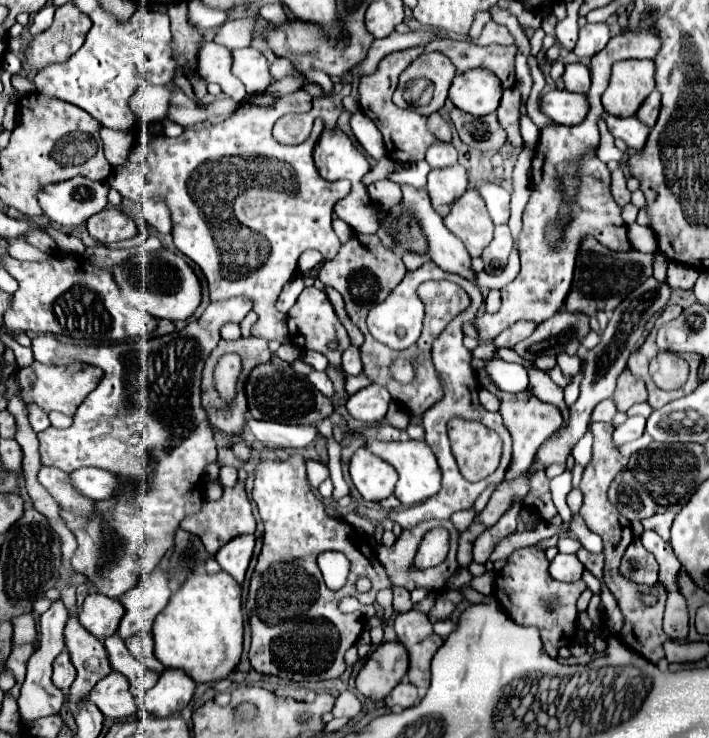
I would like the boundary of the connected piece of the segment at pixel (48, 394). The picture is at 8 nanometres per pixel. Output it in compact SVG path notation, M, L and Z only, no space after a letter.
M32 362L26 368L18 370L18 386L22 386L22 400L24 404L36 404L44 412L62 412L68 416L74 416L76 408L82 404L82 400L98 386L102 378L102 370L94 368L90 364L74 362L70 366L54 366L54 364L40 364Z

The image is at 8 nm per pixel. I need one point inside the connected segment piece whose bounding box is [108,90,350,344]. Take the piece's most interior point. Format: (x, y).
(199, 174)

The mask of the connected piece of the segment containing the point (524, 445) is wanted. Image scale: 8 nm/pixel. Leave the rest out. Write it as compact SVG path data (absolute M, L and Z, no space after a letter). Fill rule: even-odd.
M480 368L478 370L478 378L480 378L480 384L482 388L490 390L492 394L496 394L500 398L500 414L504 418L504 426L510 430L512 434L512 440L514 440L514 454L512 454L512 464L506 472L506 480L518 476L518 474L524 474L524 470L530 468L530 464L534 462L536 458L536 452L538 448L542 446L542 442L554 434L560 426L562 426L562 414L560 414L560 408L554 406L554 404L546 404L542 400L538 400L536 396L532 396L528 390L522 392L522 394L502 394L494 382L490 382L490 378L486 378L486 370Z

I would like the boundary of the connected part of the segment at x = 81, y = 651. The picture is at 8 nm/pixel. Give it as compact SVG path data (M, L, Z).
M70 618L64 630L66 636L66 648L70 652L72 664L78 670L78 678L70 686L68 704L72 706L72 712L78 710L78 704L88 700L90 690L96 686L98 680L106 678L112 668L106 658L106 650L98 638L94 638L88 630L84 630L78 622L78 618Z

